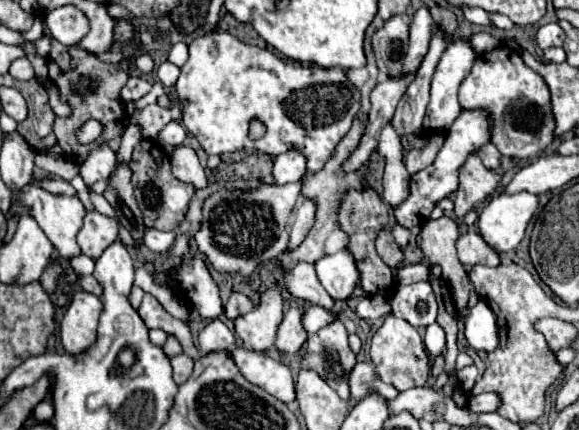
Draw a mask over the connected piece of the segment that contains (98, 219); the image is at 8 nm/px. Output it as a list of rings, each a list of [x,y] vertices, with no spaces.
[[[89,211],[85,215],[83,229],[77,235],[77,243],[83,255],[97,259],[119,235],[119,223],[113,217],[101,215],[99,211]]]

